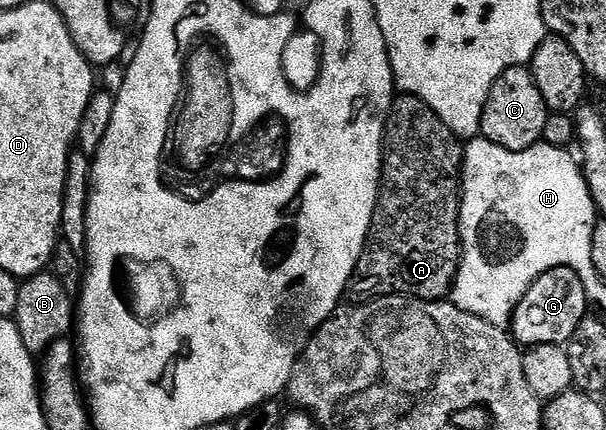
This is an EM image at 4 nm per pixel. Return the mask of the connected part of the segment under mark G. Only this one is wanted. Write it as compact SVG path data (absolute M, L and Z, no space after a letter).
M549 269L513 308L511 336L522 347L565 345L571 339L571 335L575 335L575 327L579 327L589 308L589 298L585 296L583 283L574 269Z

